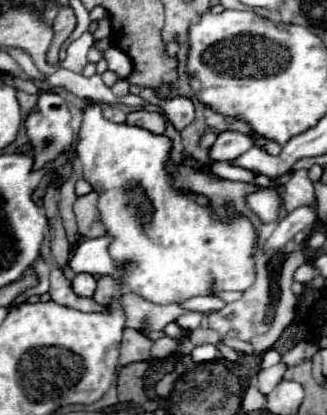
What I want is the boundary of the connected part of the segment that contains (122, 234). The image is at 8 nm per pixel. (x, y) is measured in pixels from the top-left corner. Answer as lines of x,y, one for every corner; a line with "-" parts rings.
92,102
82,110
82,126
76,138
76,156
80,160
84,178
100,194
100,218
112,236
110,254
116,262
130,262
126,274
116,280
118,292
134,292
156,304
184,302
192,296
208,294
210,284
216,290
246,290
254,282
254,226
234,214
232,222
222,222
212,208
188,200
180,190
170,186
166,172
166,158
170,154
170,140
166,136
150,134
144,128
114,124
102,116
100,104

